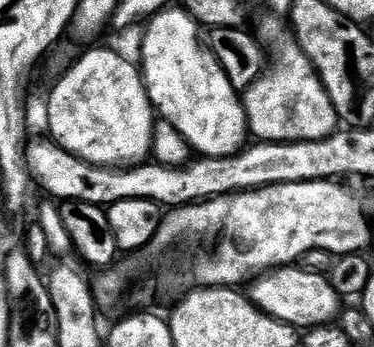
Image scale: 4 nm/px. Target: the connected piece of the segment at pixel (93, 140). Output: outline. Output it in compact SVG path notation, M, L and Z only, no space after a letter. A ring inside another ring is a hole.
M107 48L90 50L86 55L83 53L57 80L59 82L55 84L54 91L48 94L48 134L53 141L94 166L129 168L145 163L151 157L156 111L150 105L146 80L137 65L127 62Z

